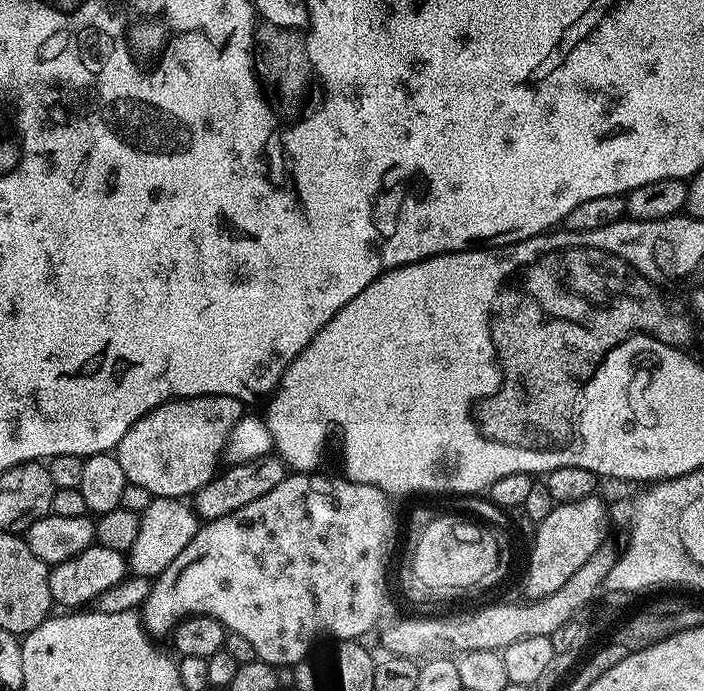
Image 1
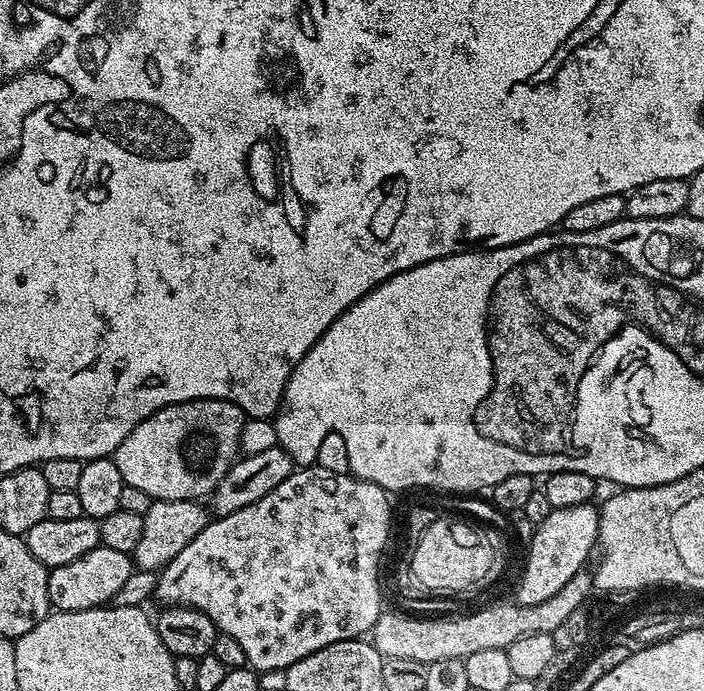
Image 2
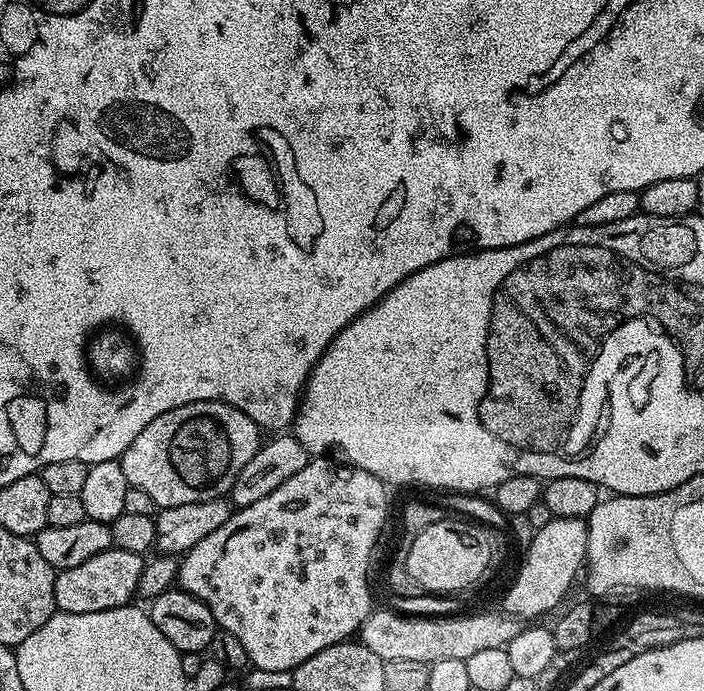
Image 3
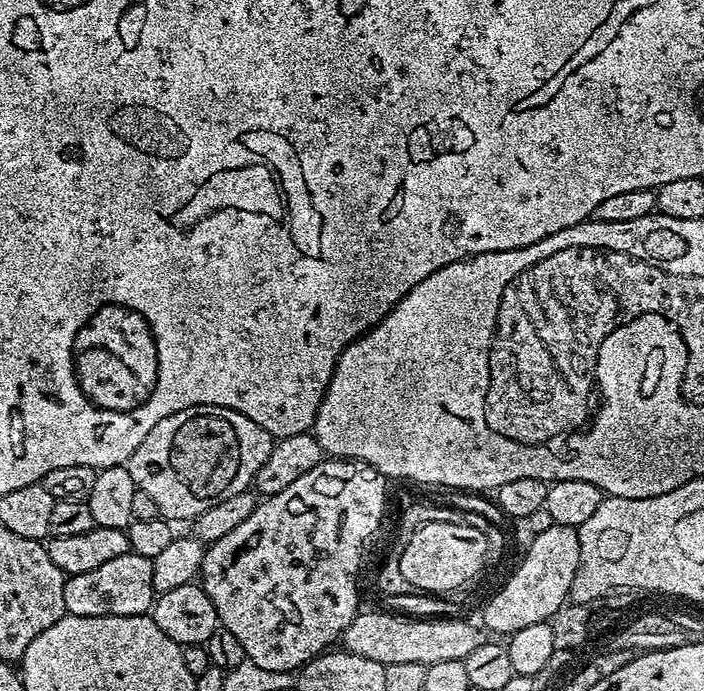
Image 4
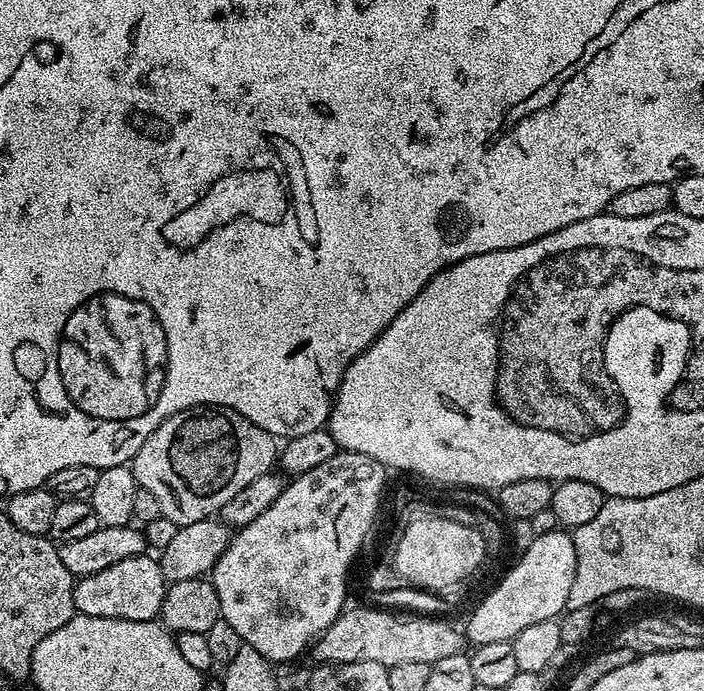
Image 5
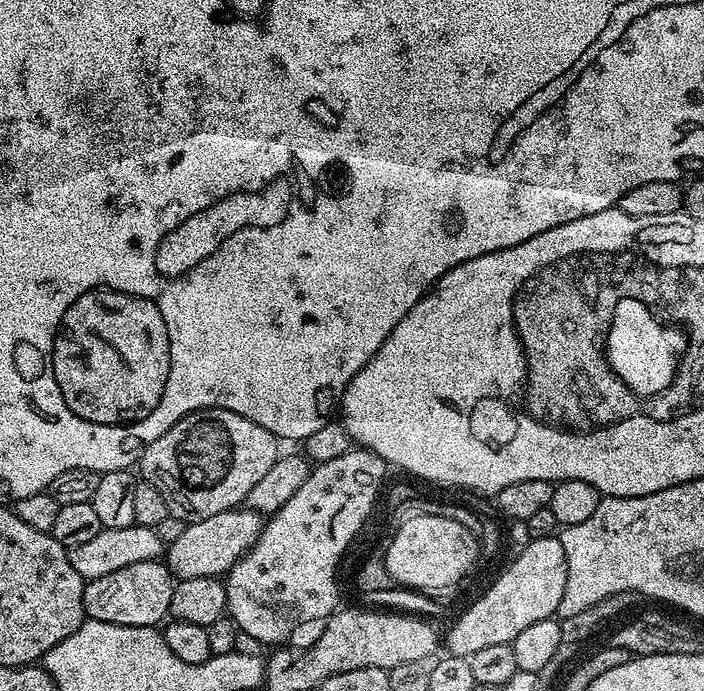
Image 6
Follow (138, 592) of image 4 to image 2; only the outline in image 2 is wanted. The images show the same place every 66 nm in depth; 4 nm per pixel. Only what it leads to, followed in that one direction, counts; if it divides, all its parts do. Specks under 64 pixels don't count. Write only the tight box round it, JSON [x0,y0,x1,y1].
[48,546,134,612]

